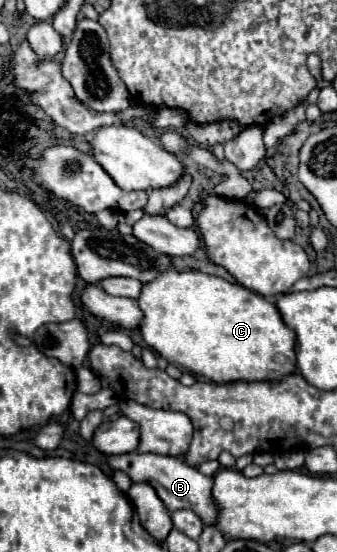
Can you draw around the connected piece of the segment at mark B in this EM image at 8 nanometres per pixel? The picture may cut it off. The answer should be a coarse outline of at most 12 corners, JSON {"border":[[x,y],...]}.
{"border":[[107,456],[111,470],[149,482],[169,512],[215,522],[213,478],[181,458]]}

